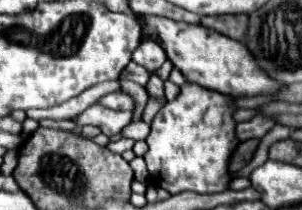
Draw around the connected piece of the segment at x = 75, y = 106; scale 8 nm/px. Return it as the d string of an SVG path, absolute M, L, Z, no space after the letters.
M108 81L108 83L100 83L100 85L94 85L90 89L86 89L84 93L76 95L74 99L58 105L58 107L46 107L46 109L40 109L40 107L34 107L34 109L28 109L26 115L29 118L37 121L43 119L74 119L78 117L84 109L88 109L94 101L98 101L102 95L106 93L112 93L112 91L118 91L120 89L120 81Z

